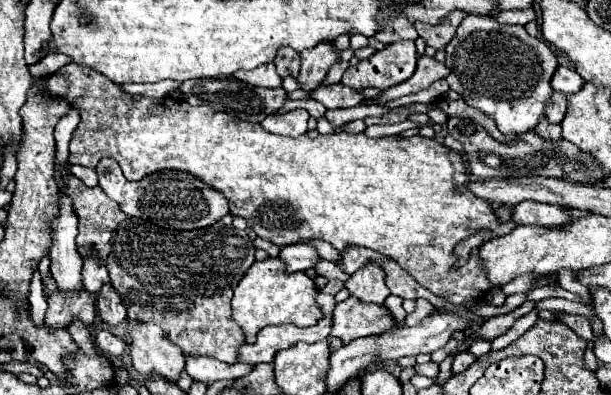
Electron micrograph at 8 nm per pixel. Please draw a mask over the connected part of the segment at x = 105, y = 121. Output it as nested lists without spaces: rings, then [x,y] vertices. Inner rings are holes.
[[[66,64],[62,70],[40,80],[40,88],[50,98],[64,98],[80,112],[80,126],[74,130],[70,140],[70,164],[96,168],[102,158],[114,158],[124,176],[134,182],[160,170],[190,172],[214,190],[222,192],[230,202],[230,214],[242,216],[260,238],[284,246],[284,234],[288,234],[290,244],[292,234],[302,234],[302,238],[320,238],[320,234],[358,234],[358,246],[372,248],[396,260],[418,284],[436,296],[444,296],[452,304],[482,298],[490,288],[480,268],[478,250],[472,252],[462,272],[452,272],[456,262],[454,244],[482,228],[490,228],[490,238],[494,238],[508,234],[516,226],[514,222],[500,224],[494,216],[492,204],[474,198],[472,192],[464,188],[468,174],[462,156],[432,138],[368,138],[364,132],[334,132],[318,138],[310,138],[306,134],[298,138],[278,136],[266,132],[260,124],[238,120],[226,112],[216,112],[206,106],[190,106],[188,102],[174,100],[172,96],[158,100],[134,100],[120,84],[114,84],[100,72],[78,64]],[[358,204],[372,204],[372,210]]]

